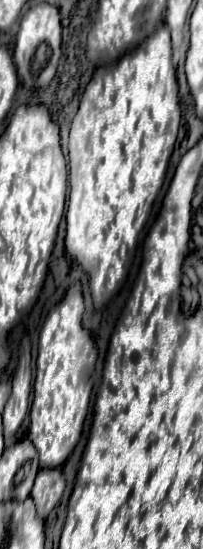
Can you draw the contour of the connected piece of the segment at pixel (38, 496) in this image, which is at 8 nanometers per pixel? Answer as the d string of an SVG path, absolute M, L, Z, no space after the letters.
M40 469L32 489L32 499L40 519L46 519L48 513L60 503L64 487L66 481L60 469Z

